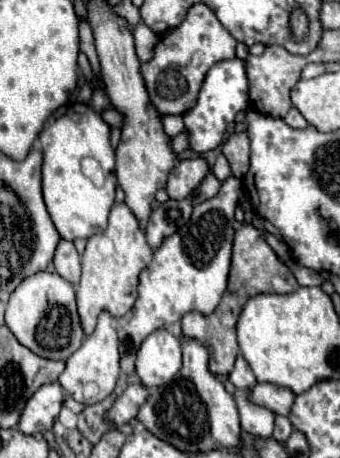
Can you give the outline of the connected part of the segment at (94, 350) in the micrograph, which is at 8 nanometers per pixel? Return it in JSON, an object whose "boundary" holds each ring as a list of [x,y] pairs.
{"boundary":[[[103,312],[99,316],[95,332],[83,340],[81,348],[73,356],[69,356],[67,366],[65,366],[63,374],[59,376],[59,384],[77,402],[89,406],[89,404],[101,402],[103,398],[107,398],[115,390],[115,382],[119,378],[119,370],[121,368],[119,368],[119,340],[117,340],[117,332],[115,332],[115,326],[113,326],[113,318],[107,312]]]}

